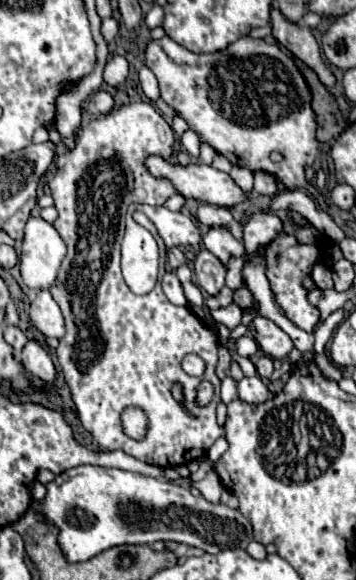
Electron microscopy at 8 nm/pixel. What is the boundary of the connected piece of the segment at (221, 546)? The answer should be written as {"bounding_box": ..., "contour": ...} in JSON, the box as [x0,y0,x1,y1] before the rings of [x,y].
{"bounding_box":[31,465,253,561],"contour":[[[79,465],[69,469],[67,473],[57,475],[53,483],[47,485],[47,497],[37,505],[31,503],[33,509],[41,511],[47,521],[59,527],[59,547],[63,549],[67,561],[87,561],[101,551],[115,545],[151,545],[153,541],[177,541],[191,547],[199,547],[205,553],[221,553],[225,549],[247,549],[253,541],[253,527],[247,517],[243,517],[237,509],[229,509],[223,503],[209,503],[205,497],[193,497],[189,489],[175,485],[165,479],[145,477],[141,473],[121,471],[121,469],[103,469],[95,465]]]}

